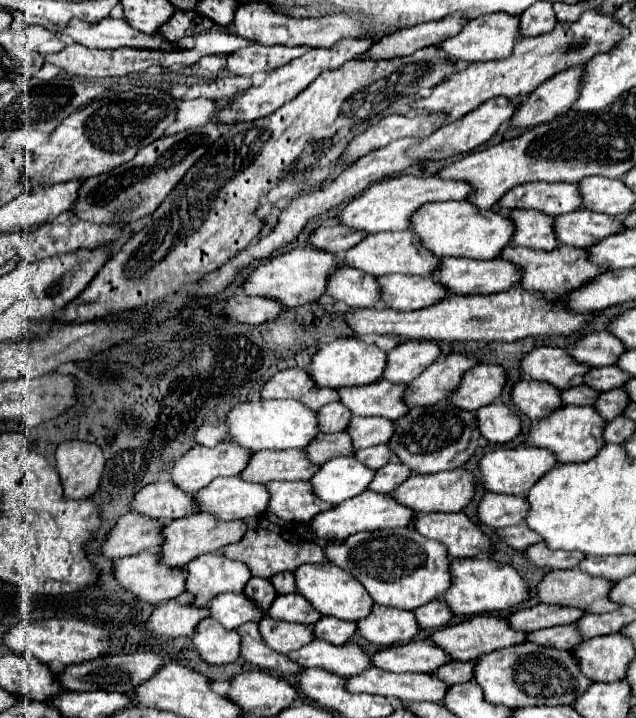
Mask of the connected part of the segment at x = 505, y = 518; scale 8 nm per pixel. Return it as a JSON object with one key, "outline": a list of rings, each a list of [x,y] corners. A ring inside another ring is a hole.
{"outline":[[[486,493],[478,507],[478,517],[490,527],[508,527],[524,521],[524,513],[528,513],[528,501],[518,495],[500,495]]]}

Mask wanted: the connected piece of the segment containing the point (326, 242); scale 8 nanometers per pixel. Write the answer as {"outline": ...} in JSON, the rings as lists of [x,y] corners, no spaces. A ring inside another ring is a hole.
{"outline":[[[346,225],[318,227],[308,239],[308,247],[344,255],[348,249],[358,245],[364,237],[366,237],[366,233],[360,233],[360,229],[348,229]]]}

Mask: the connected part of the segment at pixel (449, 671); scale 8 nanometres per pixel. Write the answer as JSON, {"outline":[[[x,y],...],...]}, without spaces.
{"outline":[[[452,661],[452,663],[446,663],[442,665],[440,669],[434,671],[434,675],[442,681],[446,681],[448,685],[456,685],[456,683],[466,683],[466,681],[472,681],[472,669],[476,667],[476,661]]]}

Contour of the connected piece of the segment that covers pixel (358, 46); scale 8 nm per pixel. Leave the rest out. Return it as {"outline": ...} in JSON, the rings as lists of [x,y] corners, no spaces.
{"outline":[[[344,39],[344,41],[338,41],[334,47],[326,49],[326,47],[316,47],[316,49],[310,49],[306,55],[298,57],[298,59],[292,59],[290,63],[286,63],[284,67],[268,73],[268,77],[264,79],[262,85],[258,87],[250,87],[242,93],[238,93],[234,97],[234,101],[226,103],[218,113],[216,113],[216,121],[218,123],[224,123],[224,125],[230,125],[230,123],[240,123],[240,121],[254,121],[254,119],[260,119],[260,117],[266,117],[270,113],[274,113],[274,109],[278,109],[282,103],[294,99],[300,91],[304,91],[320,73],[324,73],[326,69],[338,69],[342,67],[346,61],[350,59],[356,59],[358,55],[362,55],[364,51],[368,51],[372,47],[372,41],[370,39]]]}

